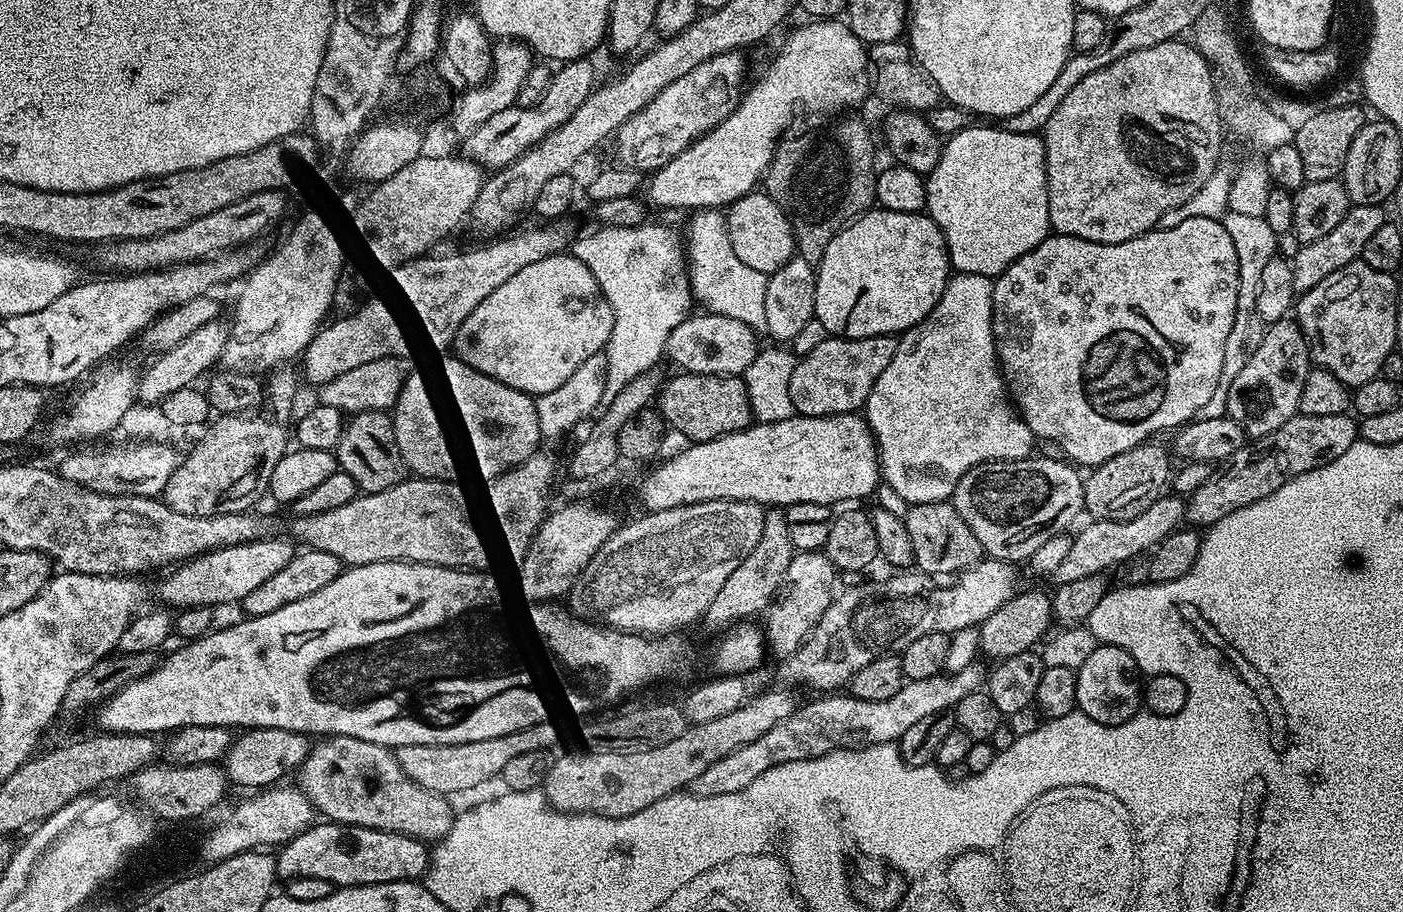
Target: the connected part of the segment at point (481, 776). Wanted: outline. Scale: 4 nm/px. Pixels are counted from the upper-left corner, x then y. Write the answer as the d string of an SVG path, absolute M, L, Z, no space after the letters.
M547 720L520 728L516 732L500 735L498 738L482 739L479 742L458 744L425 744L410 742L394 750L399 768L411 781L431 792L445 796L448 792L469 789L487 778L501 775L506 762L519 754L550 750L558 740L556 722Z

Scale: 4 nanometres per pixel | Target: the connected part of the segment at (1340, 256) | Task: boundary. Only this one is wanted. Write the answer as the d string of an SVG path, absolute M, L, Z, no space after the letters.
M1352 204L1346 218L1342 218L1342 222L1338 222L1338 226L1330 230L1330 234L1318 238L1318 242L1301 244L1298 254L1290 260L1294 274L1294 290L1297 294L1314 290L1314 286L1330 278L1334 270L1342 270L1342 266L1350 266L1360 259L1362 250L1366 250L1368 239L1386 222L1384 210L1379 204Z

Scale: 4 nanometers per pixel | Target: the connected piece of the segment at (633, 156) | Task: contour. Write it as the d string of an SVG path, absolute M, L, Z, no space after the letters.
M740 50L720 53L665 86L645 108L634 114L615 132L615 163L626 168L637 168L643 174L650 174L666 162L670 162L670 158L682 154L682 150L690 147L699 136L704 136L705 133L719 126L742 99L742 89L745 87L743 54L745 53Z

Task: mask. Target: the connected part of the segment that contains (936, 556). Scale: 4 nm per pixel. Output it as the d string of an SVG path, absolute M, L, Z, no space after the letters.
M939 500L911 505L907 511L903 513L903 518L906 530L910 530L910 542L914 542L914 564L925 576L952 578L980 563L985 555L984 547L978 538L974 538L974 530L966 526L955 504Z

